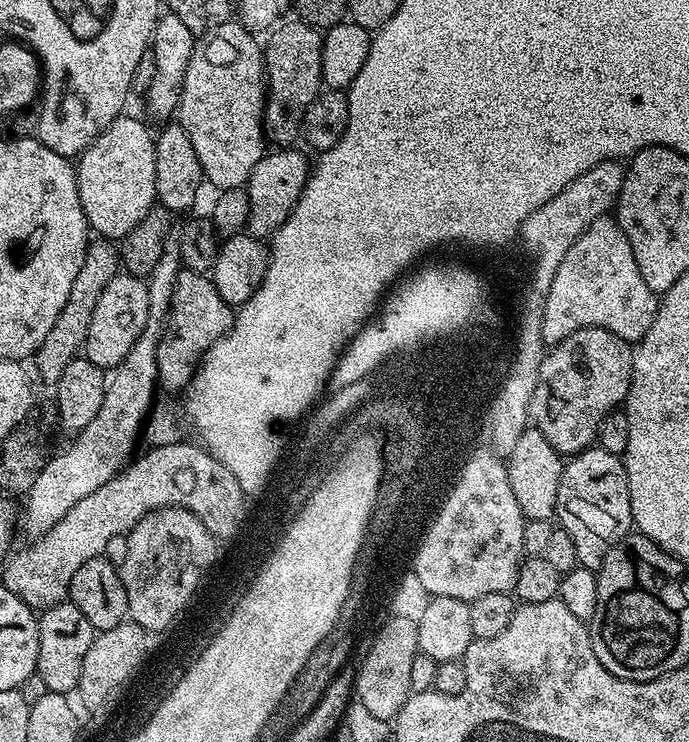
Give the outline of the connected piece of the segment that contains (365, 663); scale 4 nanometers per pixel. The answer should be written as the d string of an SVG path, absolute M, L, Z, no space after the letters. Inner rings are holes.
M397 620L395 624L390 624L380 640L377 640L376 647L371 654L366 654L359 661L360 669L354 672L354 696L357 701L366 706L375 718L384 721L391 721L402 710L402 706L412 695L410 686L410 666L414 663L414 658L420 652L420 643L418 642L418 631L412 627L412 624L406 620Z

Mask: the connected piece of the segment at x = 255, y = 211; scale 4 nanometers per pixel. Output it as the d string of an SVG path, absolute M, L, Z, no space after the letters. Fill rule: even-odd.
M284 146L279 150L269 151L254 166L246 185L250 198L250 218L246 229L247 235L257 238L268 238L288 220L288 215L294 210L302 190L310 175L310 160L292 146Z

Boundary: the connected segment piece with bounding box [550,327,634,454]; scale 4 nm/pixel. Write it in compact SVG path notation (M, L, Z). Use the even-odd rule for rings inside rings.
M580 328L574 334L567 336L561 344L555 345L551 349L554 354L566 354L568 366L562 366L560 376L556 378L556 386L560 386L562 392L572 392L576 398L564 398L564 400L576 400L584 402L580 408L576 408L574 414L580 416L570 416L570 428L560 432L558 430L558 442L550 442L554 450L561 454L575 454L593 447L596 435L594 435L594 420L592 414L598 414L604 408L619 409L623 405L624 399L628 396L630 382L632 381L632 354L634 348L631 343L618 334L614 334L605 328Z

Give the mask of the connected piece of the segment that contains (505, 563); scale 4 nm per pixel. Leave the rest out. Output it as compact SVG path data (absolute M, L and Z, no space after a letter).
M492 451L485 456L477 457L470 466L456 495L452 496L444 508L443 516L429 532L423 548L420 548L419 572L421 580L432 591L444 592L442 598L458 598L461 602L471 602L474 598L482 598L482 594L498 594L512 592L516 586L520 562L524 559L522 546L522 530L524 515L514 498L514 490L510 490L510 482L504 478L501 463Z

